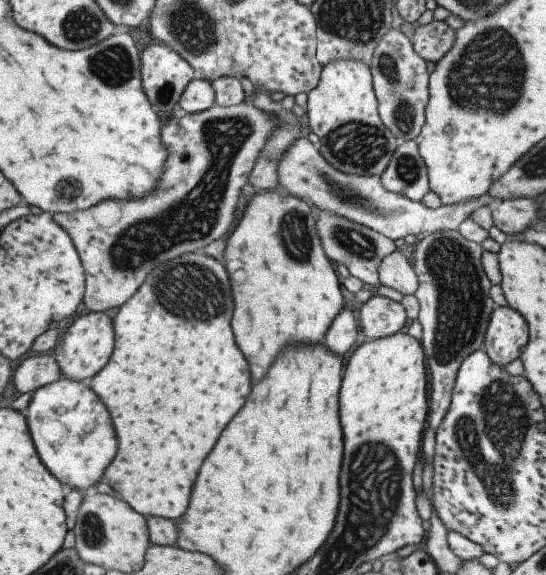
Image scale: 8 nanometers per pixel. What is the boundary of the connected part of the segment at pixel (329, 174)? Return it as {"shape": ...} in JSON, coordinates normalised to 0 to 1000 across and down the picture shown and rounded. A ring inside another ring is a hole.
{"shape":[[[542,240],[538,249],[524,259],[516,277],[505,287],[505,315],[520,325],[533,341],[564,346],[579,363],[612,370],[630,377],[652,391],[661,391],[703,409],[718,419],[806,400],[837,398],[839,391],[857,379],[864,367],[886,357],[903,358],[907,346],[896,336],[886,336],[879,346],[842,350],[835,357],[808,357],[799,363],[784,363],[767,351],[751,350],[736,337],[707,332],[694,306],[689,304],[637,304],[615,297],[601,287],[562,240]]]}

